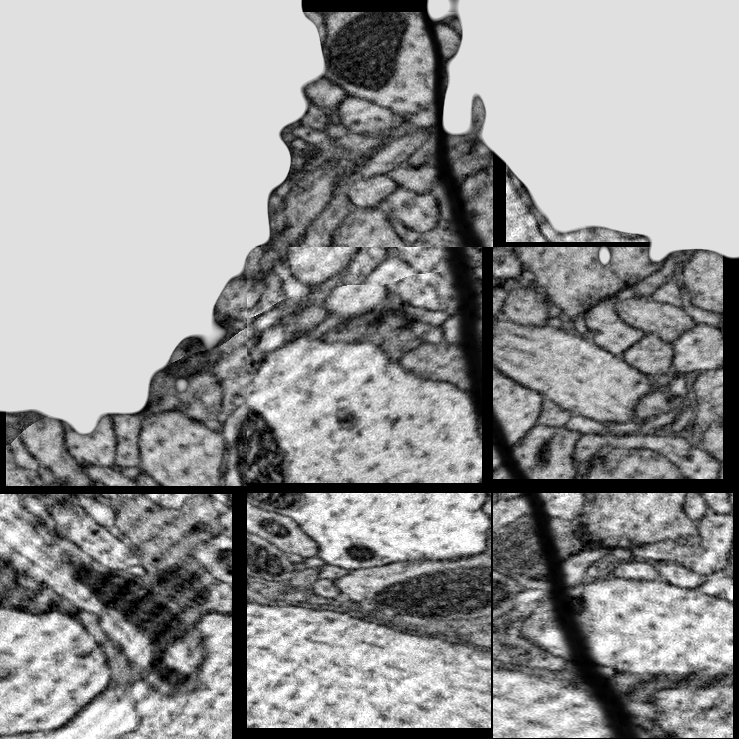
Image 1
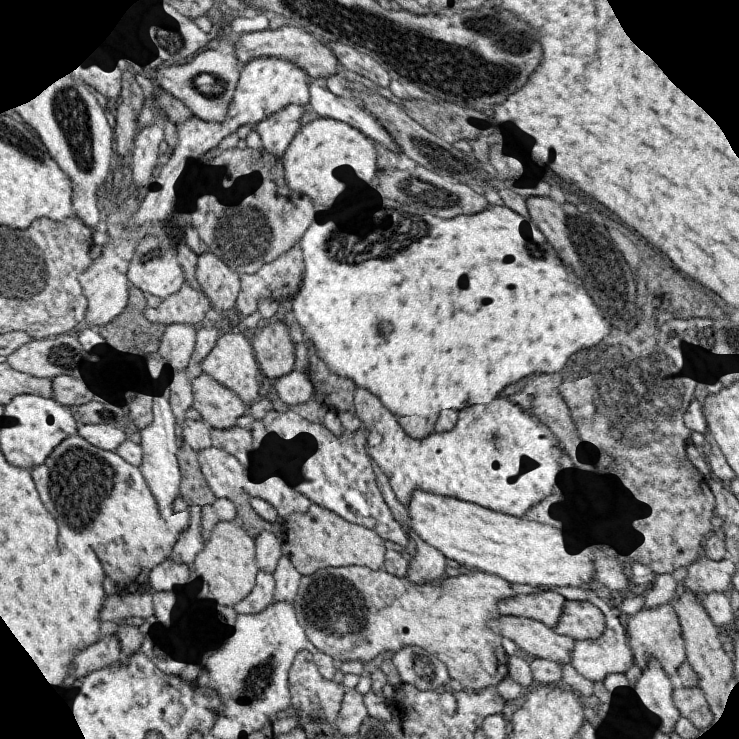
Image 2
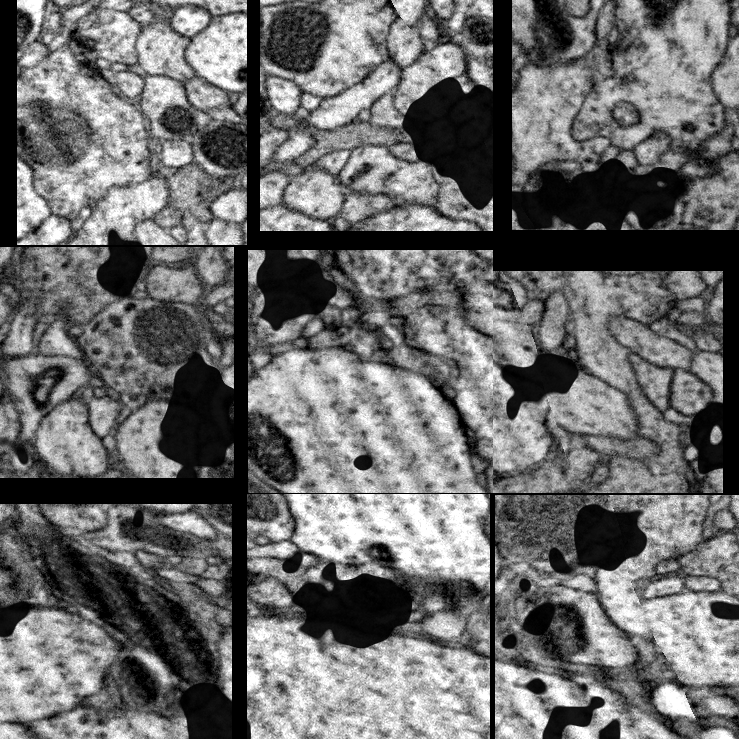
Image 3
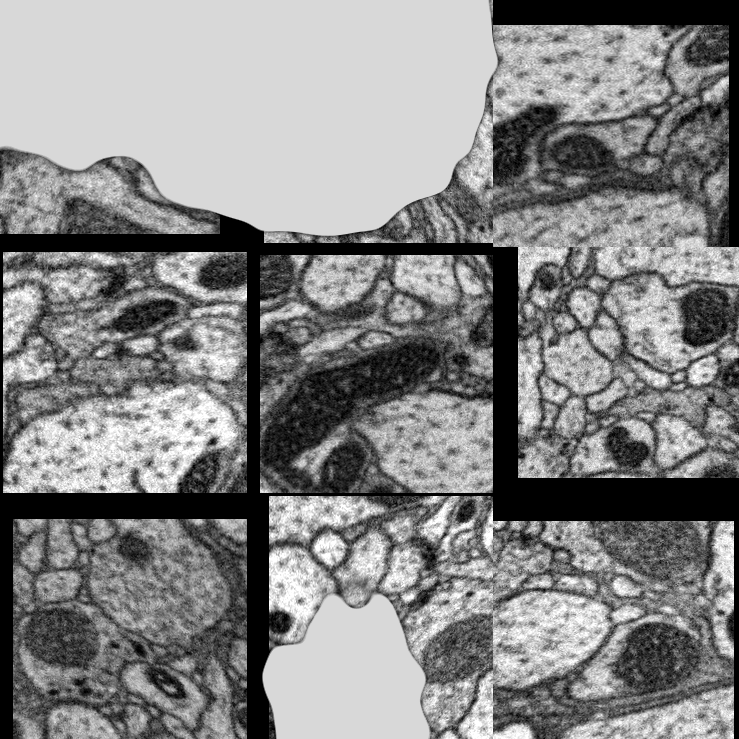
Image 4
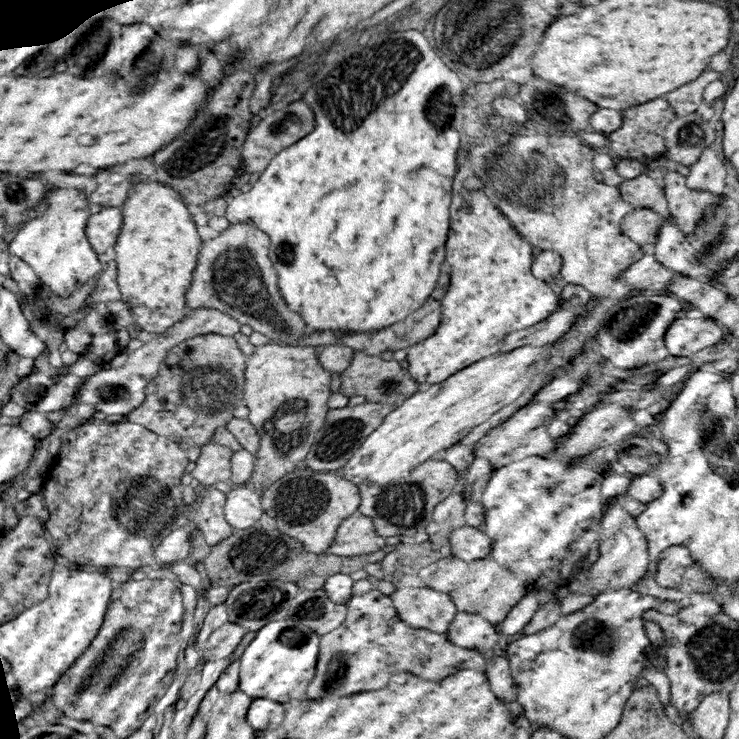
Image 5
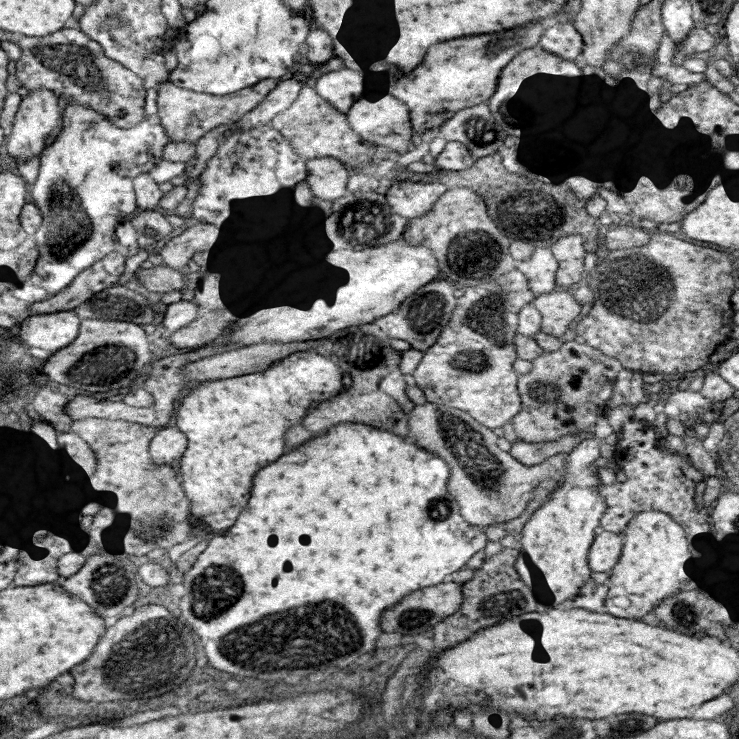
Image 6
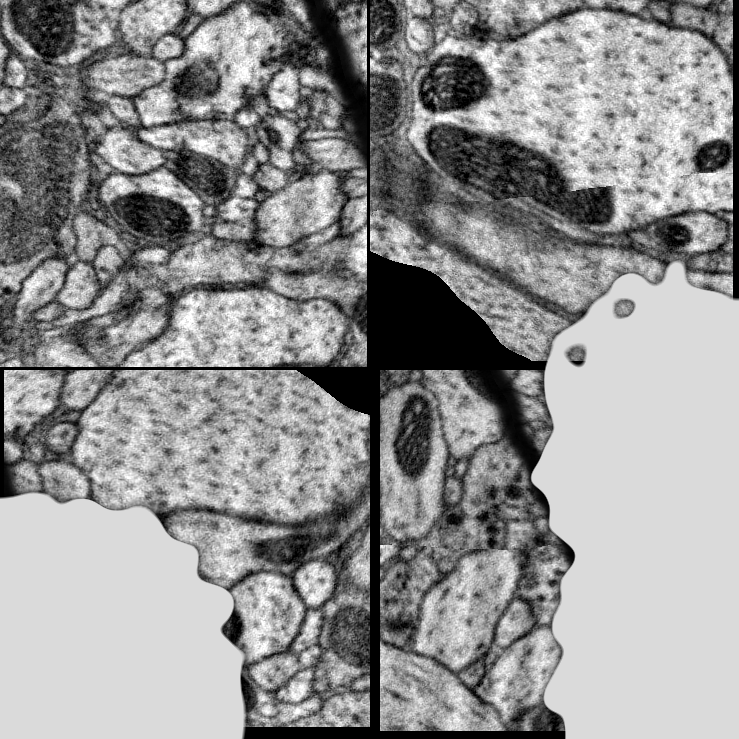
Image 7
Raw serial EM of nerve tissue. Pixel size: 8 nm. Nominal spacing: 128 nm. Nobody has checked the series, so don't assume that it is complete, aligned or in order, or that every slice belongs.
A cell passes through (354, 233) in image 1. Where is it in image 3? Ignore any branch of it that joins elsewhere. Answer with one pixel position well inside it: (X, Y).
(316, 193)

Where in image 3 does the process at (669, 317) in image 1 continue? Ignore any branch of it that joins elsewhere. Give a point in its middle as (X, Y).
(635, 336)

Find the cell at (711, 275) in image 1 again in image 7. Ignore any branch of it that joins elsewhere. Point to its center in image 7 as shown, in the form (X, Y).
(159, 14)

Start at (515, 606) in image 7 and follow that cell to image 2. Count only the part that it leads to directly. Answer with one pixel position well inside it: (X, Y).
(292, 42)

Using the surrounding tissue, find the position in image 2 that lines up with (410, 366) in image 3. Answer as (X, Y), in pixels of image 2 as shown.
(383, 407)

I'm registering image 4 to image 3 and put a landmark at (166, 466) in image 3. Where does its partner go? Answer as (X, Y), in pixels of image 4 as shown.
(332, 273)

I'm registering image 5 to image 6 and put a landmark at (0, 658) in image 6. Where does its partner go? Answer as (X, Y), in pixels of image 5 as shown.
(655, 22)

